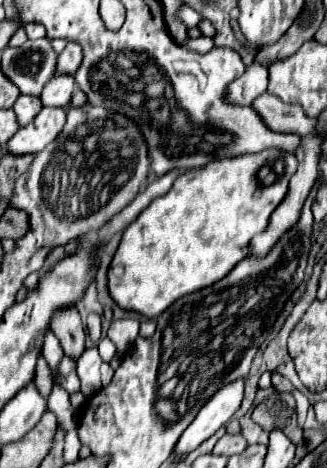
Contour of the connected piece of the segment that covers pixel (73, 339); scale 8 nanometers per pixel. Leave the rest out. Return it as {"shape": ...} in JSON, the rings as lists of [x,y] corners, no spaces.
{"shape":[[[67,309],[67,313],[59,313],[59,317],[55,317],[53,333],[59,339],[63,353],[77,361],[85,351],[85,331],[77,309]]]}

